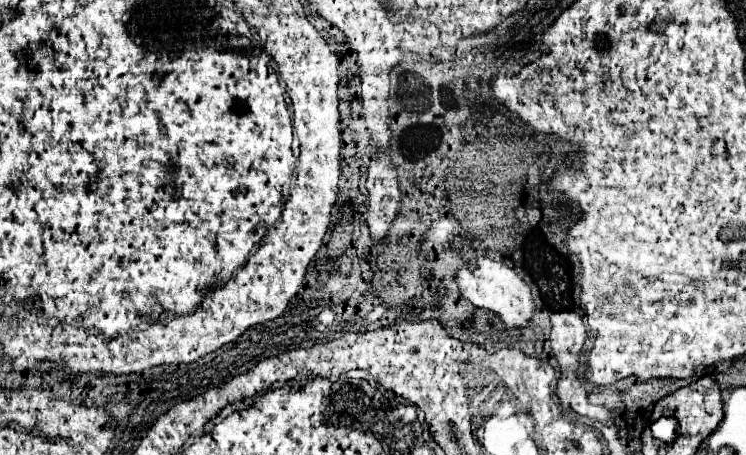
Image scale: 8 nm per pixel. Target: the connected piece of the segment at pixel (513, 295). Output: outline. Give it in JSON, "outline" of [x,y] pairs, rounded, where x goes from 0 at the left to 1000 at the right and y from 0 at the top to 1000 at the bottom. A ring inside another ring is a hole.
{"outline":[[[641,565],[635,574],[627,574],[619,591],[614,591],[611,622],[617,644],[638,675],[657,679],[670,692],[670,701],[678,710],[678,719],[702,719],[708,714],[713,684],[716,684],[716,662],[710,648],[710,631],[670,574],[660,574],[654,565]]]}

